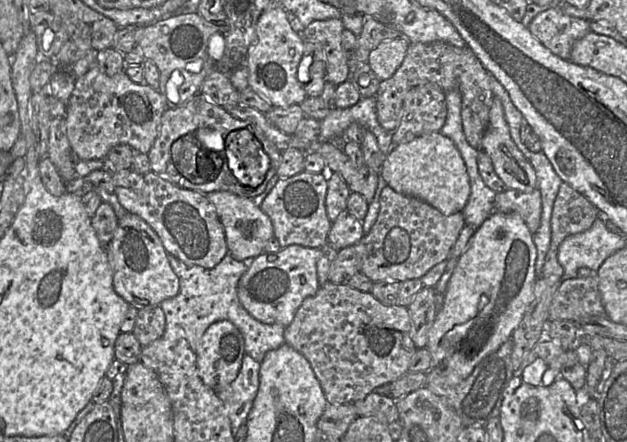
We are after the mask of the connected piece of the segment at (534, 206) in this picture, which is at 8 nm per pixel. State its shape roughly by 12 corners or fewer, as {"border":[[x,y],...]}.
{"border":[[538,188],[496,194],[493,211],[518,213],[532,235],[542,212]]}

